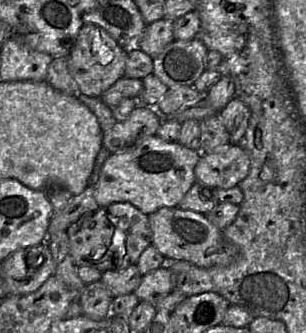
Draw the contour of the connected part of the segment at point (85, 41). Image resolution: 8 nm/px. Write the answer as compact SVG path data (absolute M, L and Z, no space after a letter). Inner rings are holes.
M83 24L67 57L68 70L78 86L78 93L99 98L116 81L124 77L127 60L126 50L101 27Z

